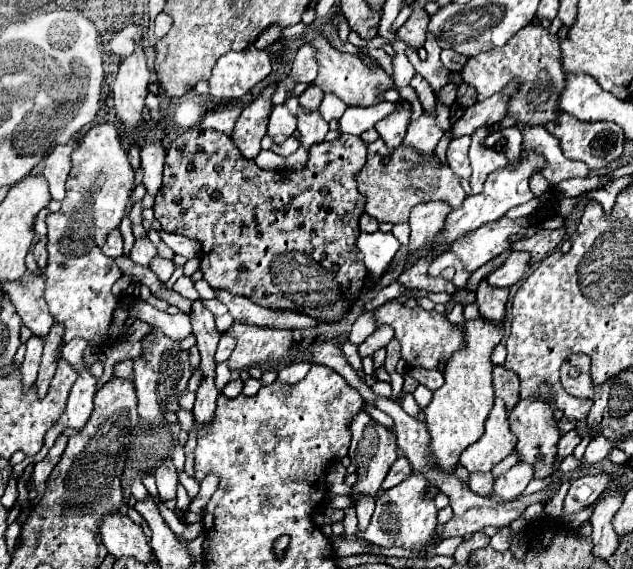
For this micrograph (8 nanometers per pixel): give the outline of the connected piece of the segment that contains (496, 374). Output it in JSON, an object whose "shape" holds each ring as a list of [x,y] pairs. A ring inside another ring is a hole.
{"shape":[[[503,365],[493,367],[493,389],[495,395],[505,401],[507,411],[511,411],[519,401],[519,377],[505,369]]]}

